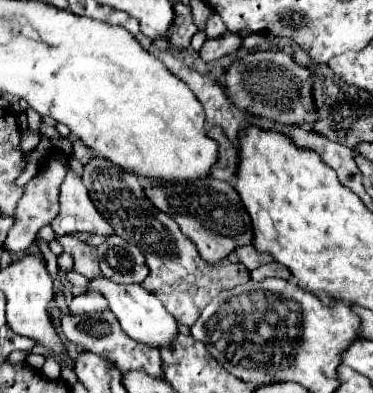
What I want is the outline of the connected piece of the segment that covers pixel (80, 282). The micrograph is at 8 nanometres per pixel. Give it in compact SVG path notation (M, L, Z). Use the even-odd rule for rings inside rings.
M72 270L72 271L62 271L63 276L66 277L73 285L74 285L74 290L75 292L78 293L77 288L83 288L79 290L85 290L85 288L88 286L89 279L80 273Z

